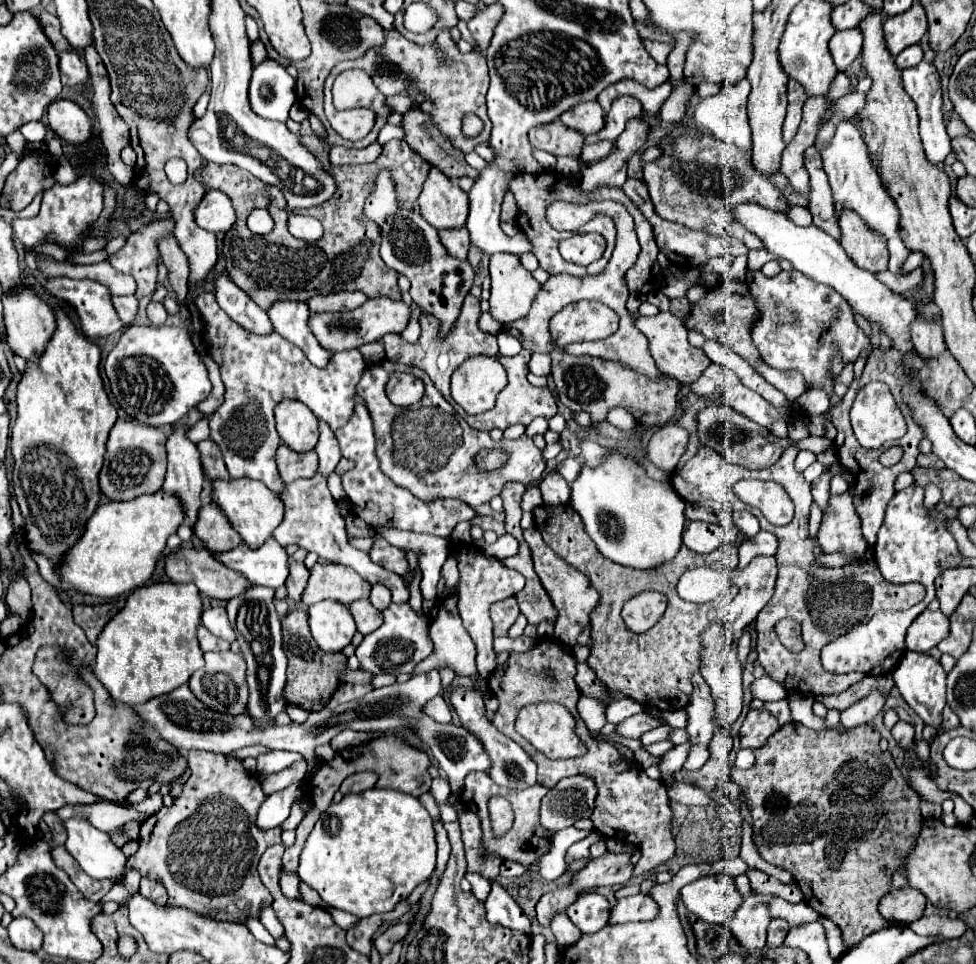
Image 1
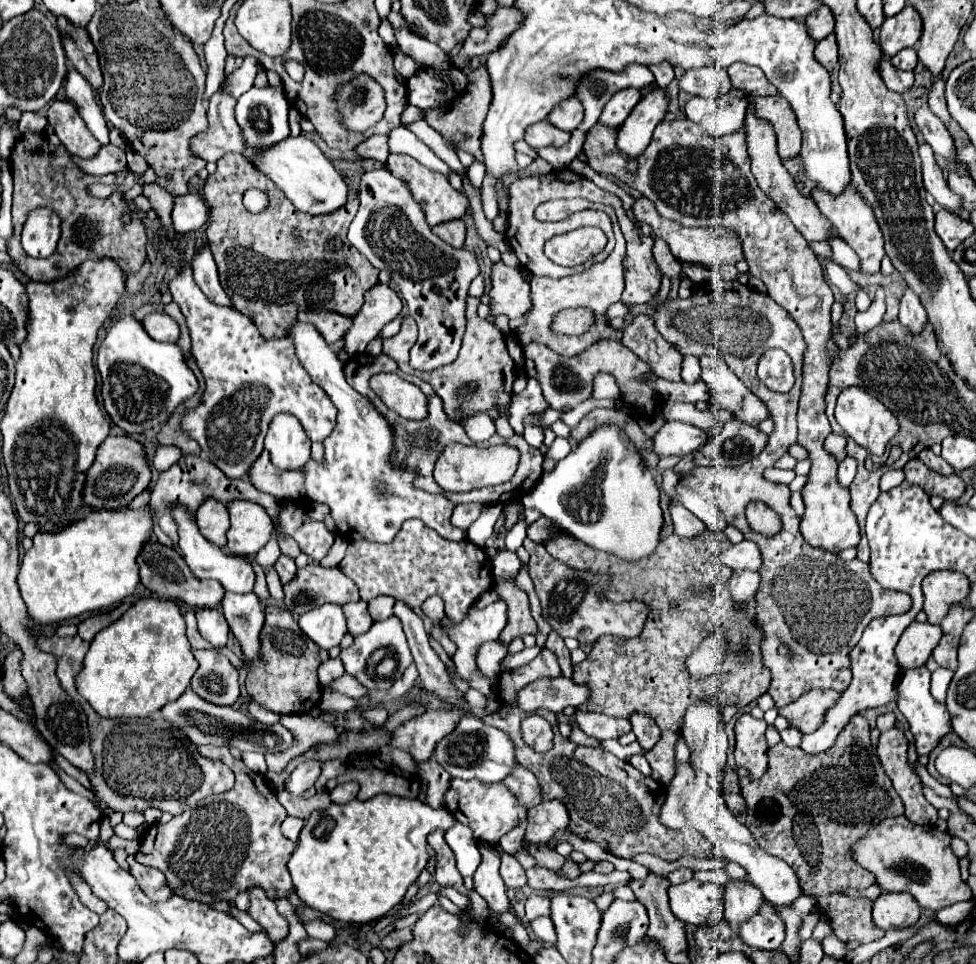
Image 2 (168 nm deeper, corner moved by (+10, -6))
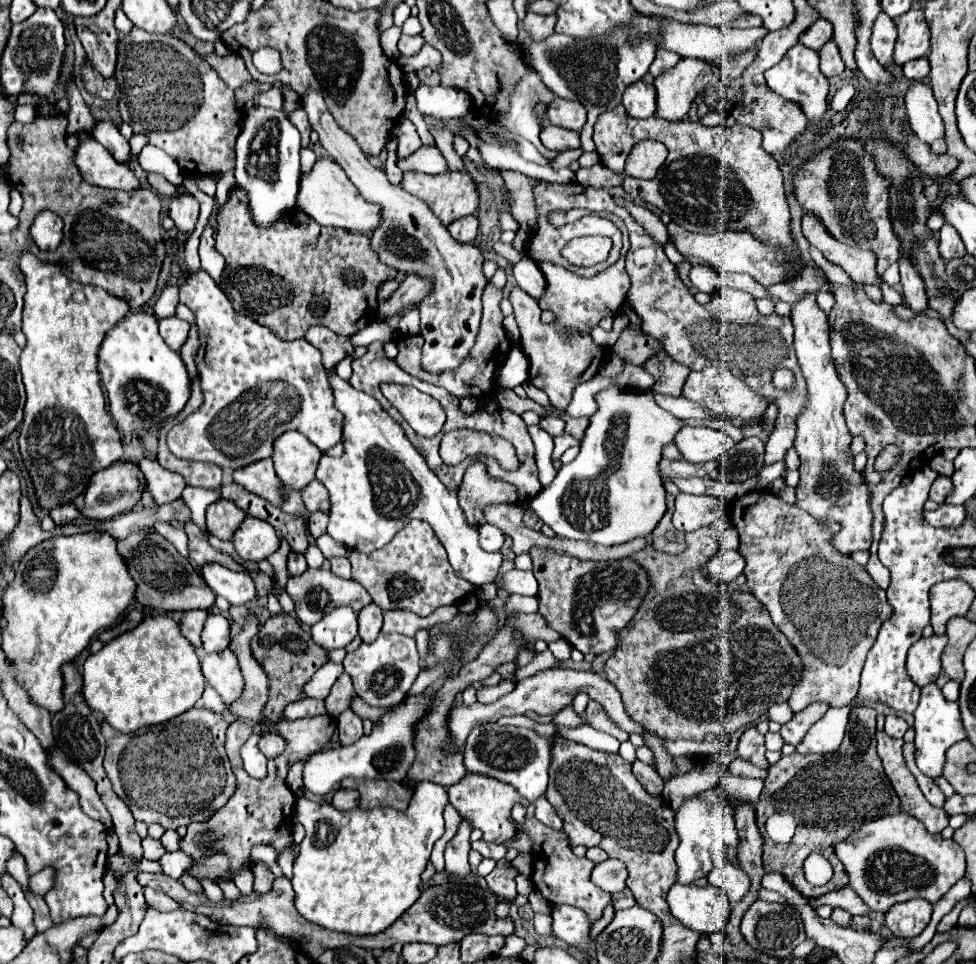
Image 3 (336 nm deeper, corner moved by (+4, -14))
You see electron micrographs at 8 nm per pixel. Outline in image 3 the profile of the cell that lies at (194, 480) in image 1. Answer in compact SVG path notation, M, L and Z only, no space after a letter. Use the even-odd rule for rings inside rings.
M210 563L204 565L204 581L216 595L228 599L230 605L246 605L256 599L256 587L248 573L236 573L218 563Z

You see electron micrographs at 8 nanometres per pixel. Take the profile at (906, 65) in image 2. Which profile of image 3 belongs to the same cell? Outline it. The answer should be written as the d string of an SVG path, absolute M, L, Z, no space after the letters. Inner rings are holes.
M920 57L920 59L914 59L914 61L908 61L904 67L904 75L912 81L922 81L928 77L930 73L930 65L928 65L928 59L926 57Z

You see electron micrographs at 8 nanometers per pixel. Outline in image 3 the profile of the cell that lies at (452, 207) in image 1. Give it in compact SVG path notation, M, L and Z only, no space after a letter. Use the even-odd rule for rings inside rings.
M448 169L442 175L428 175L428 173L418 173L418 171L408 171L408 173L404 173L402 187L410 195L416 195L418 199L422 199L444 225L450 225L454 219L472 215L478 209L478 189L476 189L476 183L474 183L474 179L470 177L468 171Z

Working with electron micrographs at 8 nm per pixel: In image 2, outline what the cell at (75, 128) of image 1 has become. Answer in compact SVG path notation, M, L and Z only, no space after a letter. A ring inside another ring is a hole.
M54 101L48 109L48 123L52 125L54 133L68 149L68 153L82 159L90 159L98 153L100 143L94 139L94 135L70 101Z

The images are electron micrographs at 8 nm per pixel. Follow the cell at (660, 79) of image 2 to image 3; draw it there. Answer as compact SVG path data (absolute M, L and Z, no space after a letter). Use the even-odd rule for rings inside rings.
M658 49L658 51L656 51L656 59L654 59L654 61L652 61L652 65L650 65L650 73L652 73L654 77L658 77L660 73L664 73L664 71L672 69L678 61L680 61L680 55L676 55L674 51Z

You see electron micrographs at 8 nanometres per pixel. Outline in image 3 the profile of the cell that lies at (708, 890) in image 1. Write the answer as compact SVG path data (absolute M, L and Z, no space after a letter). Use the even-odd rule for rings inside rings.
M674 883L668 891L668 905L682 925L704 935L722 931L730 917L728 897L712 885L696 887Z

